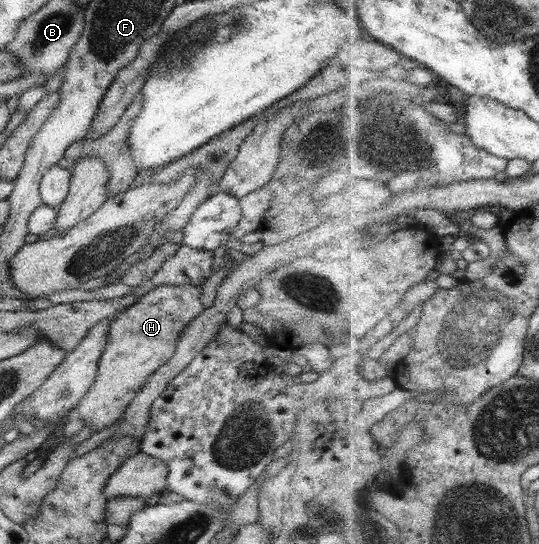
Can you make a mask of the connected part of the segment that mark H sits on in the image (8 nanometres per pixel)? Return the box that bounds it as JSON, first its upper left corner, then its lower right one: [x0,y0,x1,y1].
[73,284,205,432]

